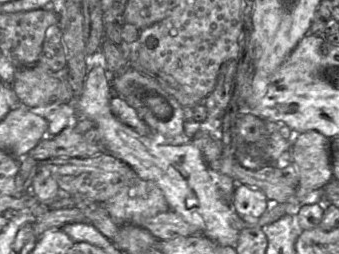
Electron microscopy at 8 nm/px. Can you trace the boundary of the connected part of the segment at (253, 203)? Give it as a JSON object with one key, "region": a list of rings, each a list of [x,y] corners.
{"region":[[[237,184],[231,205],[246,225],[257,225],[257,221],[270,208],[272,203],[257,188]]]}

